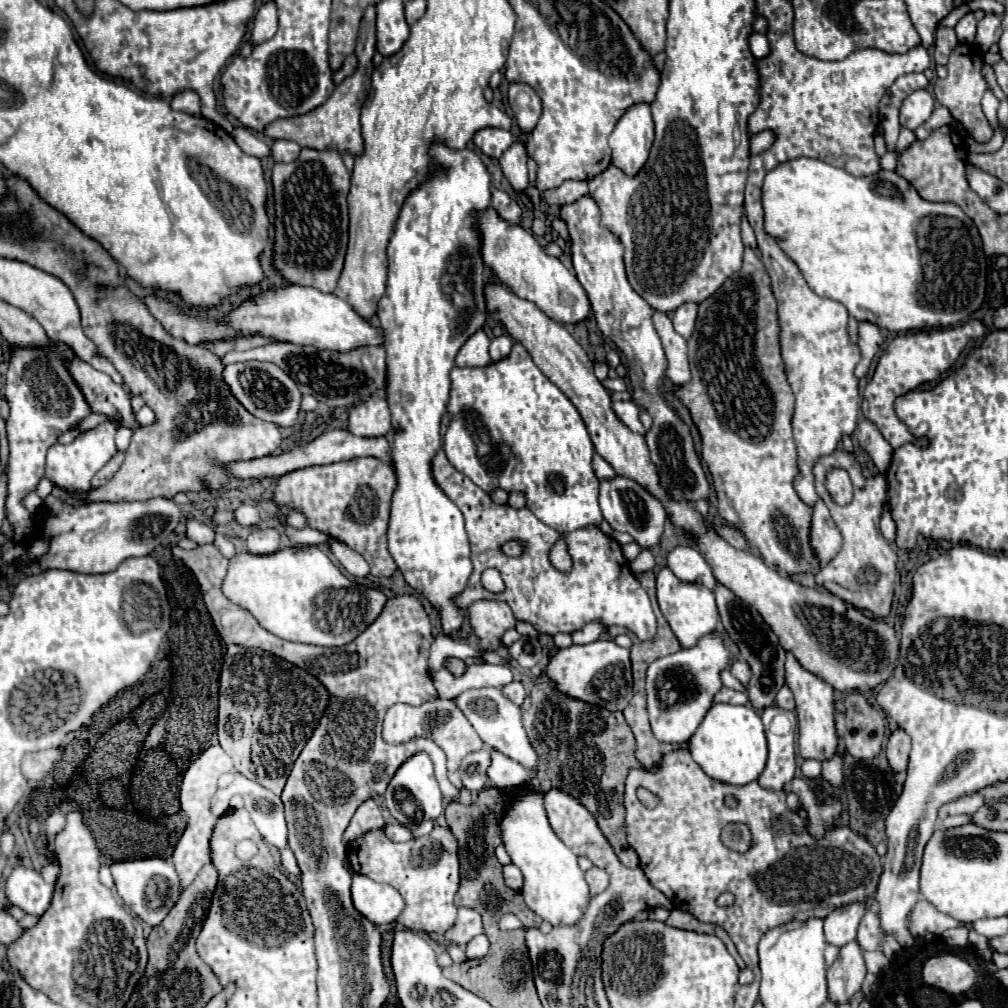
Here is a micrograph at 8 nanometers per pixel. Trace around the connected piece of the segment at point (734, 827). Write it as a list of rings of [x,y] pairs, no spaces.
[[[728,824],[722,830],[722,842],[738,852],[744,852],[750,848],[750,830],[744,824]]]

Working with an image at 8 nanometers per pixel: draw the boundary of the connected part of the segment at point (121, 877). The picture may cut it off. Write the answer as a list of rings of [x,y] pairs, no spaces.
[[[164,858],[114,862],[110,868],[112,868],[118,894],[124,900],[124,904],[150,926],[158,926],[180,898],[180,878],[172,868],[172,864]]]

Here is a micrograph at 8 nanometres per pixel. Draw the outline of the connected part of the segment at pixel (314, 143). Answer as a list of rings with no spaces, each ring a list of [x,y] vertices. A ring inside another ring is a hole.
[[[368,6],[360,24],[360,34],[356,40],[356,56],[358,56],[358,68],[356,72],[346,78],[342,84],[336,86],[332,96],[316,110],[296,116],[296,118],[282,118],[274,120],[272,124],[266,126],[264,134],[274,138],[274,140],[292,140],[298,146],[304,148],[314,148],[314,150],[336,150],[340,154],[350,152],[352,156],[360,156],[364,150],[362,144],[362,132],[360,132],[360,108],[364,104],[364,98],[370,90],[370,74],[374,70],[372,64],[372,54],[376,50],[376,8]]]

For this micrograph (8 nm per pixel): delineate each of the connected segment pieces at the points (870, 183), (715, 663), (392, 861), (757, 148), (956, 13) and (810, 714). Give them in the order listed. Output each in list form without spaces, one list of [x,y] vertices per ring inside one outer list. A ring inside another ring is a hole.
[[[800,156],[800,158],[778,164],[774,170],[770,170],[766,174],[764,188],[762,188],[762,206],[764,206],[764,230],[780,244],[782,252],[800,268],[804,280],[812,288],[812,292],[844,304],[848,314],[860,322],[876,324],[878,328],[888,330],[888,332],[948,328],[948,326],[962,322],[966,316],[970,316],[974,310],[978,310],[984,300],[988,264],[986,264],[986,256],[982,252],[982,242],[980,242],[974,222],[956,204],[948,204],[948,202],[934,204],[934,202],[922,200],[920,194],[916,192],[916,188],[910,182],[906,182],[902,176],[898,176],[896,172],[880,170],[872,176],[852,176],[846,170],[826,164],[822,160]]]
[[[714,630],[706,636],[702,636],[696,646],[688,648],[688,650],[680,650],[668,656],[662,656],[658,660],[654,660],[648,666],[646,672],[646,696],[648,696],[648,714],[650,714],[650,724],[652,724],[652,732],[660,742],[688,742],[692,738],[692,734],[696,732],[696,728],[700,726],[700,722],[704,720],[706,712],[712,708],[714,704],[714,696],[716,692],[722,688],[722,678],[720,672],[726,670],[730,666],[730,652],[724,644],[724,636],[722,632]]]
[[[434,826],[434,830],[430,832],[430,850],[424,850],[420,844],[412,844],[412,842],[392,842],[386,834],[384,828],[374,828],[372,832],[366,832],[362,838],[358,838],[356,842],[348,844],[348,860],[354,872],[360,872],[376,882],[384,882],[394,886],[400,896],[404,896],[404,912],[398,916],[398,924],[402,924],[404,928],[412,930],[412,932],[428,932],[428,934],[438,934],[442,936],[454,922],[456,922],[456,904],[454,904],[454,896],[458,892],[458,884],[460,884],[460,862],[458,862],[458,842],[452,836],[452,832],[448,828],[442,826]]]
[[[764,130],[764,132],[758,132],[750,138],[750,152],[752,154],[760,154],[764,150],[768,150],[770,146],[774,144],[774,134],[770,130]]]
[[[962,4],[962,6],[954,8],[954,10],[952,10],[952,12],[950,12],[950,14],[948,14],[940,24],[942,24],[942,26],[950,26],[950,28],[954,28],[954,26],[956,26],[956,22],[958,22],[964,14],[968,14],[968,12],[970,12],[970,8],[968,8],[966,4]]]
[[[788,654],[786,658],[786,684],[792,690],[794,698],[796,698],[796,714],[798,714],[798,748],[802,758],[810,758],[810,760],[830,760],[838,754],[838,734],[836,734],[836,726],[834,726],[834,716],[832,716],[832,708],[834,708],[834,700],[832,700],[832,686],[822,682],[818,676],[810,674],[808,670],[804,670],[798,660]]]

